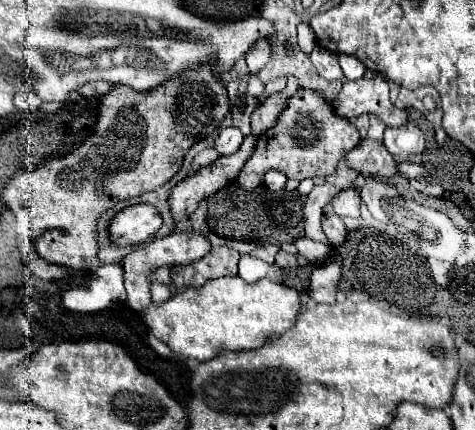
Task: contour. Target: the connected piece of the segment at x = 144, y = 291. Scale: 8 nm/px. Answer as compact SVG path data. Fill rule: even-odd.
M198 231L188 232L172 232L169 235L154 239L150 243L146 243L142 249L138 251L132 251L124 257L124 273L126 273L126 291L128 291L128 297L126 297L126 303L136 309L136 311L142 311L150 305L150 281L148 281L148 275L152 269L156 267L170 267L170 265L180 265L180 263L192 263L200 257L204 257L208 251L210 251L210 241L204 233L198 233Z

